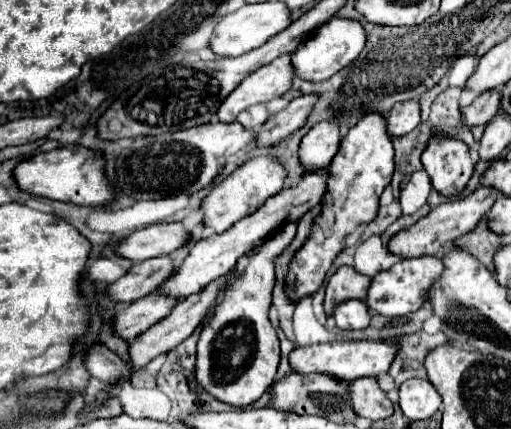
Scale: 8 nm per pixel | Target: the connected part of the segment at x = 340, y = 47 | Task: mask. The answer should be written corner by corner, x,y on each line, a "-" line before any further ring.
331,18
329,22
325,22
321,28
317,28
311,38
307,38
295,52
293,52
293,66
299,78
309,80
309,82
323,82
327,78
331,78
333,74
337,74
343,66
349,66
363,50
367,42
367,34
365,28
361,26
359,20
355,18

